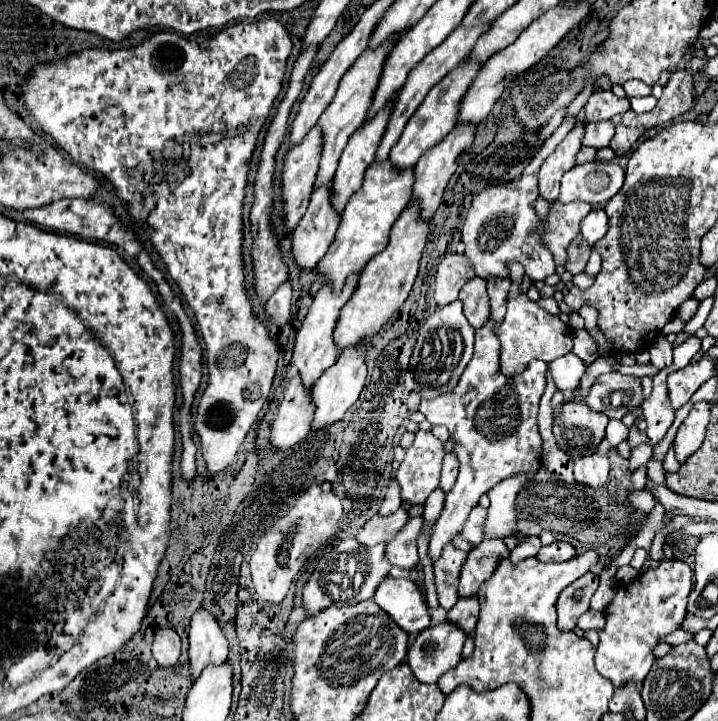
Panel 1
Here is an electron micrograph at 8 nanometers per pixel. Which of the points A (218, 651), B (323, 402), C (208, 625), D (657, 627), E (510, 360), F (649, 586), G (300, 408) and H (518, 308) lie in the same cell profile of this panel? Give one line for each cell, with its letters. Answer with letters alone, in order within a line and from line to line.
A C
B
D F
E H
G

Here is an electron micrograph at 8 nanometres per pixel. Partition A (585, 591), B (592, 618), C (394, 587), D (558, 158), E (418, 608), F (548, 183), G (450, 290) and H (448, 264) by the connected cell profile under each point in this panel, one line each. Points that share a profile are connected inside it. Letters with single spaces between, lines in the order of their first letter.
A
B
C E
D F
G H

